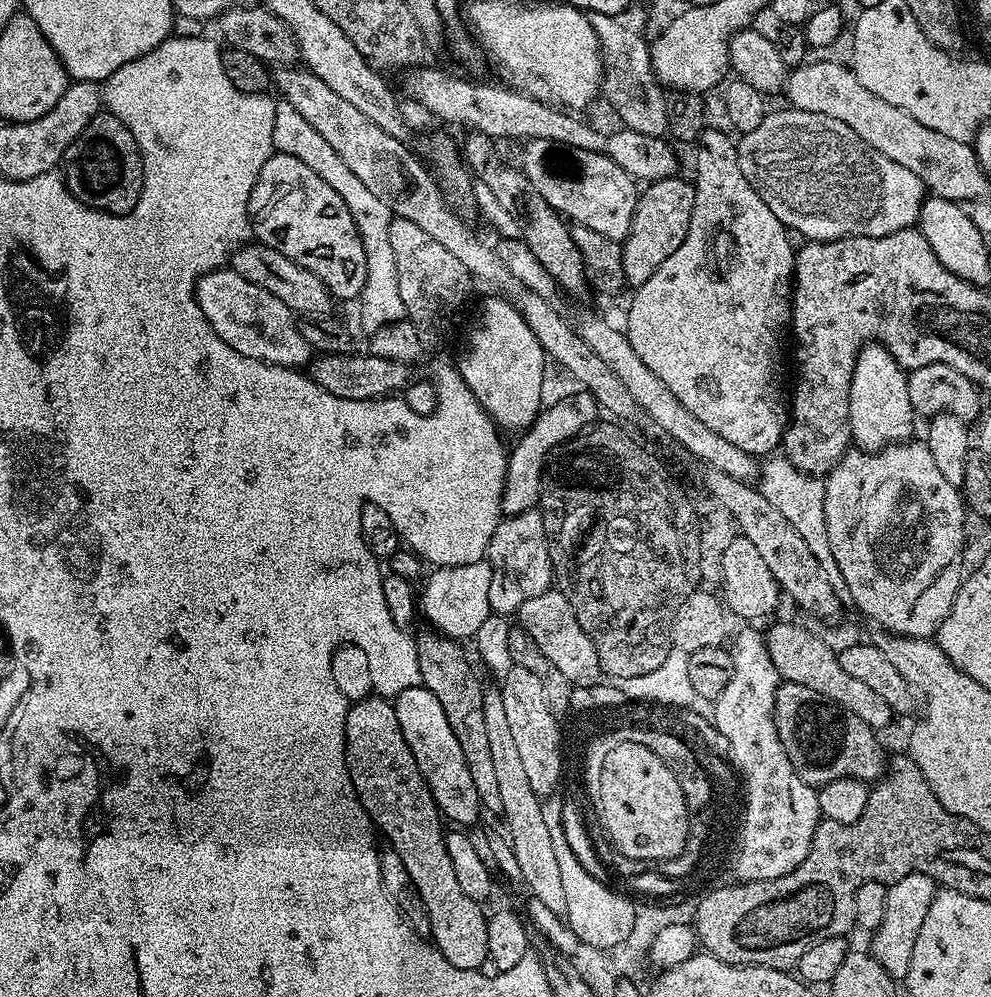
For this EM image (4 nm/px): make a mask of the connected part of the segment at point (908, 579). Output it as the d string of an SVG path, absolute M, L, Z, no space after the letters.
M918 440L887 444L877 452L845 452L824 480L825 514L831 553L850 590L854 608L894 636L932 638L950 614L966 572L966 507L961 489L946 482L927 443L920 441L919 444Z

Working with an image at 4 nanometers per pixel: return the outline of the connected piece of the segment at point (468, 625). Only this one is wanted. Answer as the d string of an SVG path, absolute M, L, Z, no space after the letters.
M487 559L470 562L466 566L433 567L423 581L424 592L422 588L418 596L419 611L428 615L432 623L429 625L441 636L449 636L457 642L467 641L467 636L468 639L475 637L478 626L482 626L482 622L493 615L490 606L491 577L492 568Z

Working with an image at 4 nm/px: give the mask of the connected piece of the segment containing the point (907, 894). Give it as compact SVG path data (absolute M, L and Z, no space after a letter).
M911 872L906 878L888 885L886 894L886 914L875 932L871 933L870 951L872 957L894 978L907 977L910 970L910 958L914 954L914 942L918 942L918 930L922 930L922 921L934 902L938 885L926 874Z

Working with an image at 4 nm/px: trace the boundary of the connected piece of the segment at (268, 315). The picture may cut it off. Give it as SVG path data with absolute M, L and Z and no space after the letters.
M225 266L204 273L196 282L196 301L202 314L206 314L206 322L214 330L214 334L218 334L218 338L222 338L226 346L238 350L238 354L246 354L246 358L296 370L303 369L313 359L314 349L308 345L306 338L302 338L297 317L288 309L286 302L274 298L270 290L262 290L262 286L242 278L231 267Z

